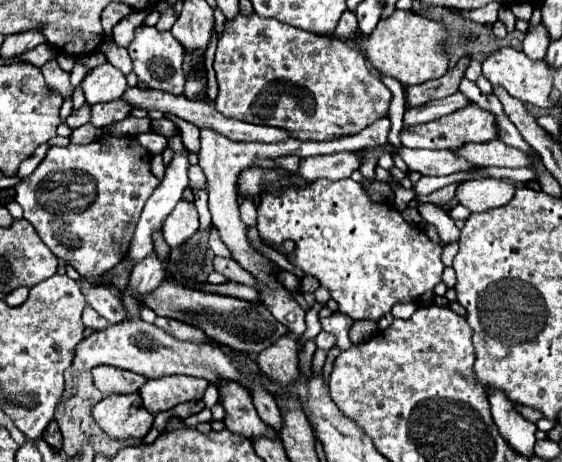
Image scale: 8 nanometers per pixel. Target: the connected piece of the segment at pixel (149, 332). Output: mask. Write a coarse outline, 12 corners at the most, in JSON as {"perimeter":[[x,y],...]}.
{"perimeter":[[144,320],[92,332],[72,366],[146,378],[250,380],[220,348],[180,342]]}

